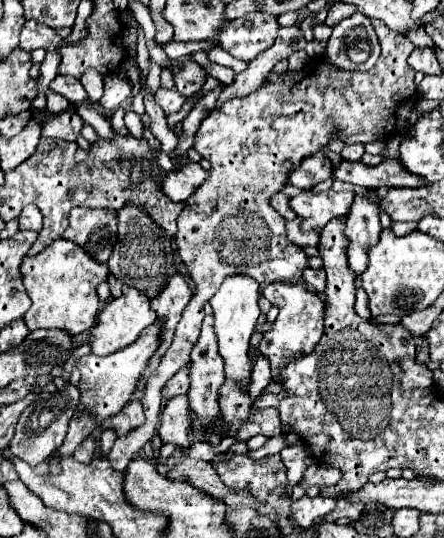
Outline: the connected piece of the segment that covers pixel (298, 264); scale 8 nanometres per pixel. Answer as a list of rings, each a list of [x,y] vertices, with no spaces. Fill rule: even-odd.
[[[372,19],[372,25],[382,45],[382,55],[372,71],[368,73],[340,71],[328,65],[324,57],[314,57],[310,61],[316,61],[316,63],[310,63],[296,73],[288,73],[282,83],[268,83],[260,91],[254,91],[252,95],[244,99],[226,101],[220,109],[214,109],[198,127],[194,147],[204,159],[210,161],[212,167],[210,167],[210,175],[206,183],[202,183],[200,189],[196,189],[186,201],[186,207],[178,219],[180,225],[176,233],[176,245],[180,245],[180,257],[196,285],[196,293],[192,295],[188,307],[184,309],[180,325],[176,327],[172,347],[166,351],[156,373],[148,379],[146,395],[142,399],[146,423],[140,429],[134,429],[132,433],[128,433],[128,437],[118,437],[106,457],[114,471],[124,471],[132,455],[140,451],[144,443],[154,437],[158,419],[160,419],[160,409],[162,409],[160,391],[164,383],[190,361],[190,351],[198,339],[200,325],[204,319],[204,303],[212,299],[212,295],[222,285],[224,277],[234,275],[234,273],[244,273],[262,285],[268,285],[274,281],[284,281],[284,283],[302,281],[302,273],[304,269],[308,269],[308,255],[302,251],[302,247],[288,241],[286,219],[268,203],[268,199],[274,193],[282,191],[282,187],[286,185],[286,173],[292,167],[296,167],[304,157],[328,145],[328,139],[334,133],[334,129],[338,129],[340,139],[350,145],[350,143],[372,143],[376,139],[388,139],[396,135],[396,131],[404,133],[408,127],[416,123],[418,119],[418,115],[414,113],[414,105],[416,105],[414,73],[416,71],[412,71],[412,67],[406,61],[410,51],[414,49],[414,43],[406,35],[396,35],[396,31],[388,31],[388,27],[384,27],[384,23],[380,23],[378,19]]]

